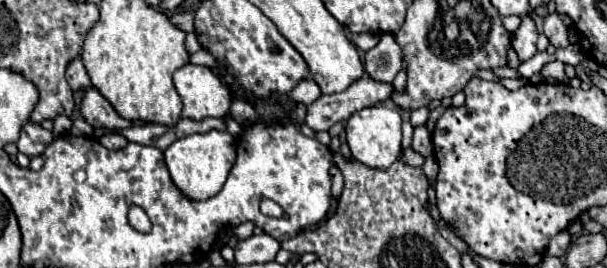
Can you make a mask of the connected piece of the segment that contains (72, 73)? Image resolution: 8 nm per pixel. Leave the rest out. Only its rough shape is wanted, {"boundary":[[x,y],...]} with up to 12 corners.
{"boundary":[[79,57],[67,67],[67,83],[73,91],[91,85]]}

